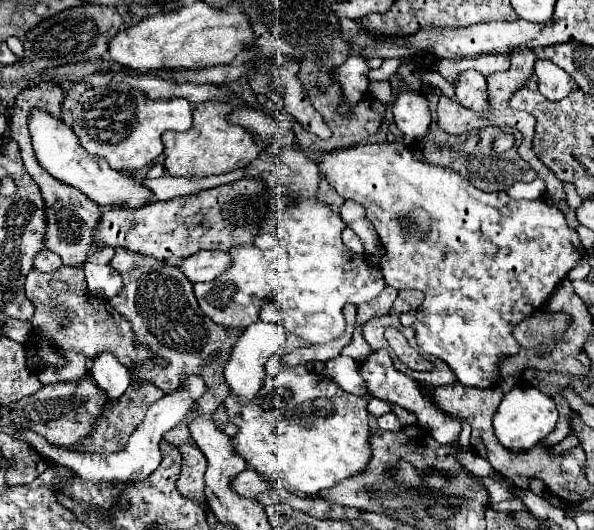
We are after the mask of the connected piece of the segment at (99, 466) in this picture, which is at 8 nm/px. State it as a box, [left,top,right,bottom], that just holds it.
[17,376,205,484]

